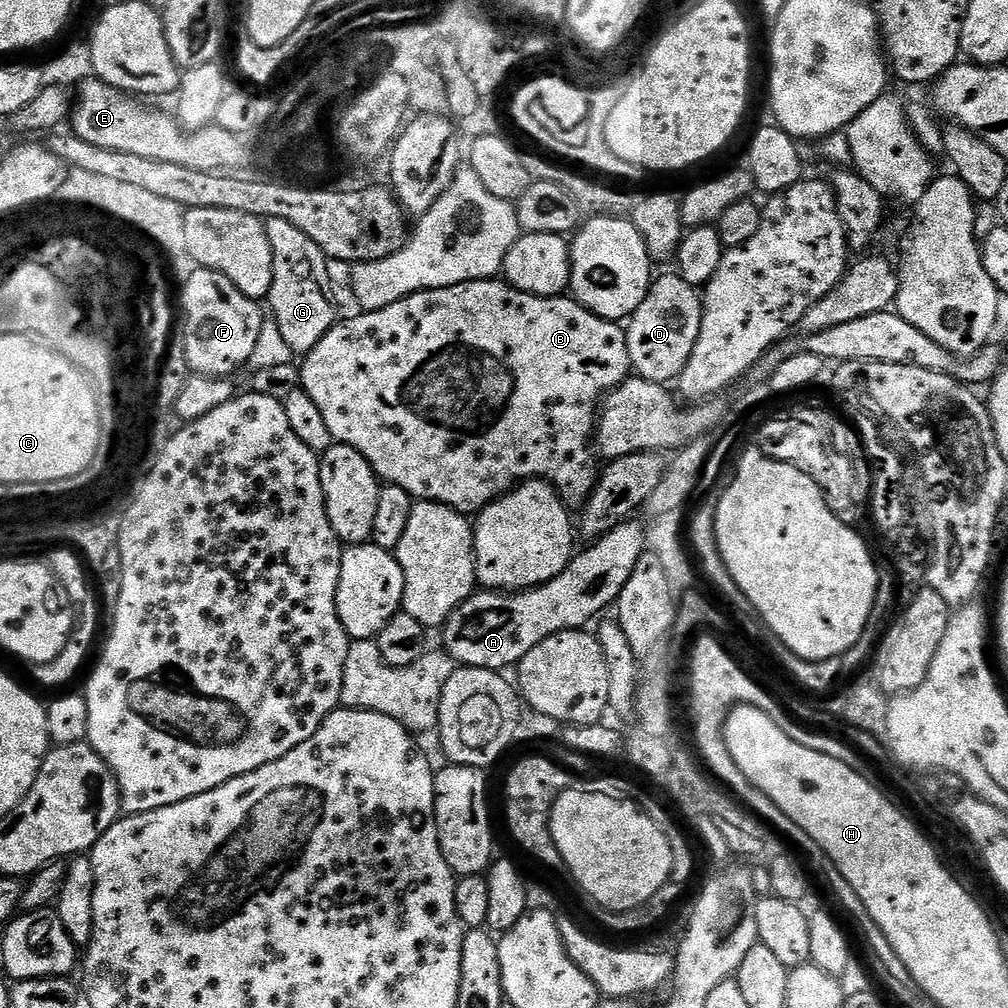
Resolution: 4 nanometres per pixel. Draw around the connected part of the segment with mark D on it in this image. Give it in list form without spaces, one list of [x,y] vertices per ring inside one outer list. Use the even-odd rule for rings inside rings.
[[[679,274],[671,275],[664,276],[661,280],[660,277],[653,279],[652,289],[646,294],[642,306],[638,306],[638,310],[626,324],[628,353],[635,375],[641,376],[643,380],[662,385],[667,385],[668,380],[675,381],[686,366],[686,362],[694,350],[694,342],[698,342],[700,323],[704,317],[701,293],[690,287]]]

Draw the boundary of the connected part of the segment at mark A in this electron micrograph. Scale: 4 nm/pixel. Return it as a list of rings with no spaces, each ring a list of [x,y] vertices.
[[[627,520],[593,541],[584,552],[579,551],[566,570],[548,584],[517,593],[473,593],[445,622],[443,651],[457,665],[469,668],[500,672],[517,665],[546,637],[583,629],[606,606],[611,607],[646,549],[645,527],[638,520]]]

